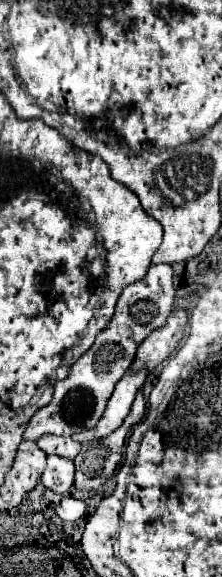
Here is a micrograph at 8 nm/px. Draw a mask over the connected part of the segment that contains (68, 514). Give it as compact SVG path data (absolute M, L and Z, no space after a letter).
M64 496L60 500L60 504L56 506L56 516L60 520L68 520L68 522L76 522L78 518L82 518L86 512L86 504L82 500L76 500L76 498L70 498L70 496Z

